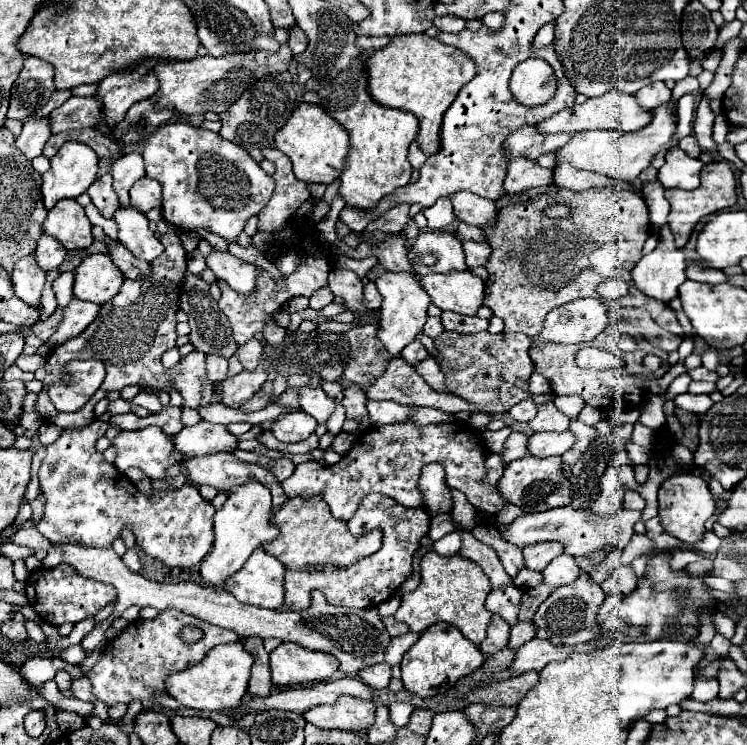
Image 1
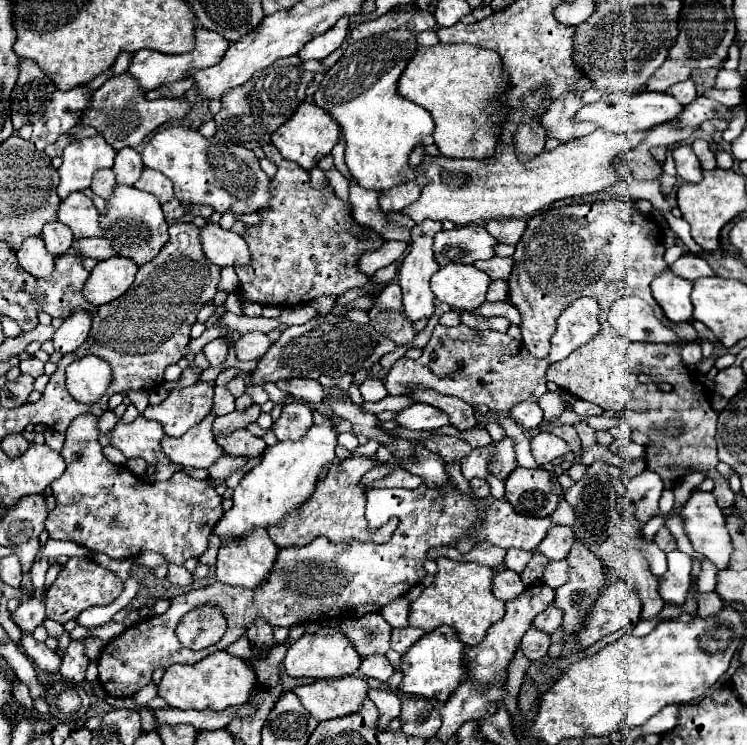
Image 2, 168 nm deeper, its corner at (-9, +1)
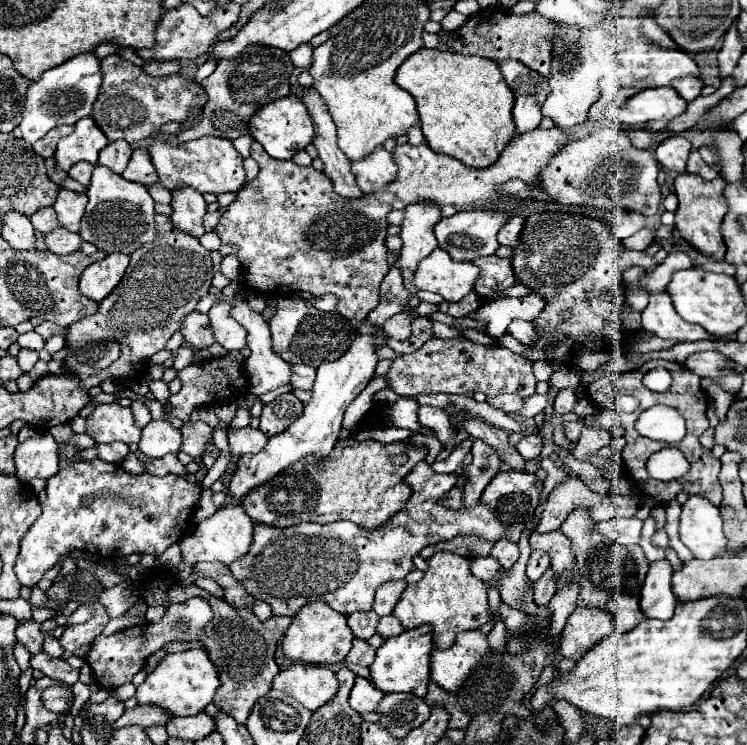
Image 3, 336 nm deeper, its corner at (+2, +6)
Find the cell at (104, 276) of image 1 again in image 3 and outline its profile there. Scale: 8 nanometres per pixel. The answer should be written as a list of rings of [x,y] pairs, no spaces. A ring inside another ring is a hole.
[[[111,253],[103,261],[97,261],[83,271],[79,279],[79,291],[85,297],[101,303],[123,279],[127,265],[129,265],[129,255]]]

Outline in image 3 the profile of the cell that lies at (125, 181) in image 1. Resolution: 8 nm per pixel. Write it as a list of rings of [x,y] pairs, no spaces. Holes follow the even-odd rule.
[[[117,141],[117,143],[109,143],[105,149],[101,149],[99,153],[99,163],[113,169],[115,173],[123,173],[129,157],[133,153],[133,147],[127,141]]]

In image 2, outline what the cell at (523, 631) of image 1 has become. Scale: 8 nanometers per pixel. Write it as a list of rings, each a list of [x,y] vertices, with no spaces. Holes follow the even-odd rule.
[[[548,606],[548,610],[544,610],[542,614],[538,614],[534,618],[532,626],[536,630],[542,630],[542,632],[552,636],[560,628],[560,610],[556,610],[556,606]]]

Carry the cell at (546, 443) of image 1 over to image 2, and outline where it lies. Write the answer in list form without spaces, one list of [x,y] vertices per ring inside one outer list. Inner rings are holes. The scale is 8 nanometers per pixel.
[[[540,432],[532,438],[532,454],[534,454],[534,460],[544,466],[560,456],[566,456],[570,454],[570,446],[568,442],[562,442],[560,438],[556,438],[554,434],[548,434],[548,432]]]

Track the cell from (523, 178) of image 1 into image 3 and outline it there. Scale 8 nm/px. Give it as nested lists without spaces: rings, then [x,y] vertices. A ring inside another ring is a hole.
[[[507,59],[507,61],[497,61],[501,67],[501,73],[515,93],[515,125],[517,133],[525,133],[531,129],[537,129],[541,123],[541,107],[551,93],[547,79],[541,77],[537,71],[525,67],[521,61]]]

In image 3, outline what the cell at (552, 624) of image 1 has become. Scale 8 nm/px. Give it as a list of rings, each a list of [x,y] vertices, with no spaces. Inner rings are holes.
[[[549,531],[549,533],[531,533],[531,549],[543,549],[551,557],[551,567],[559,577],[559,585],[563,585],[575,567],[575,555],[571,549],[569,539],[561,531]]]

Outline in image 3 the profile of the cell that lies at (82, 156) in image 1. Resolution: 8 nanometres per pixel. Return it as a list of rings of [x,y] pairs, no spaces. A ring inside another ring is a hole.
[[[91,117],[81,119],[75,123],[75,131],[59,141],[57,153],[55,153],[57,165],[63,171],[69,171],[79,161],[89,161],[95,165],[99,159],[99,151],[107,143],[109,143],[107,137]]]

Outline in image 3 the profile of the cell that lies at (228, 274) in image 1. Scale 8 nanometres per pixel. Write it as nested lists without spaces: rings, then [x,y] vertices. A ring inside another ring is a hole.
[[[179,187],[171,191],[171,223],[177,229],[185,229],[185,233],[193,235],[200,239],[205,235],[203,229],[203,215],[207,203],[203,199],[203,195],[199,191],[195,191],[193,187]]]

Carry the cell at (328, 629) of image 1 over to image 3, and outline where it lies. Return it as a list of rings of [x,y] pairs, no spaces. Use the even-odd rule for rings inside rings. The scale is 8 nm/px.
[[[357,611],[357,613],[351,613],[347,617],[347,625],[355,633],[355,637],[369,639],[375,633],[377,619],[379,619],[379,615],[373,613],[373,611]]]

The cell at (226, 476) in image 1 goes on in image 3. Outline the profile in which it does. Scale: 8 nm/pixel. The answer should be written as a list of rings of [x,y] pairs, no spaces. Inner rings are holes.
[[[167,419],[149,421],[139,439],[139,451],[149,457],[163,457],[165,453],[179,453],[181,431],[173,429]]]

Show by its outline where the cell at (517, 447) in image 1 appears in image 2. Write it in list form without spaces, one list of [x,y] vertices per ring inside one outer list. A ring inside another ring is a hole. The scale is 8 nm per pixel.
[[[504,438],[502,442],[498,442],[498,450],[496,450],[496,458],[492,460],[492,466],[488,466],[490,474],[498,476],[498,478],[506,478],[516,466],[516,448],[514,448],[514,440],[512,438]]]

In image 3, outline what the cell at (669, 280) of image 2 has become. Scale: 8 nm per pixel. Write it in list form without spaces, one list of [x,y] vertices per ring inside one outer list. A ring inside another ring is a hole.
[[[667,291],[649,295],[649,305],[641,313],[641,325],[645,331],[653,333],[661,339],[671,339],[677,343],[691,343],[691,341],[713,341],[715,337],[707,333],[701,325],[687,323],[679,317],[679,313],[673,309],[671,297]]]

